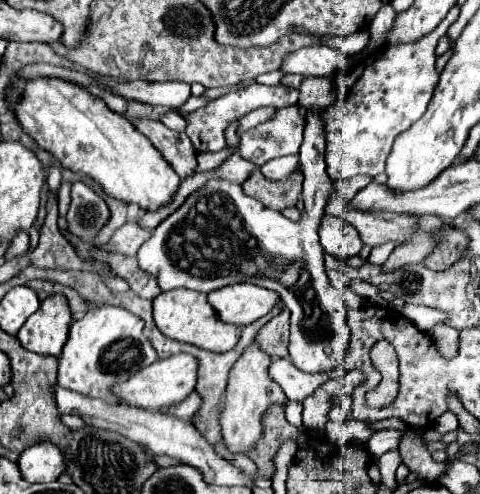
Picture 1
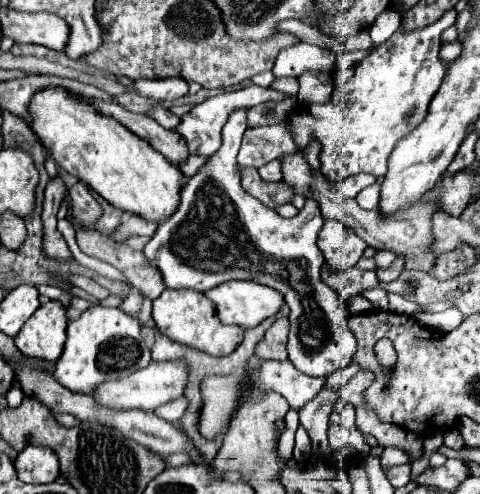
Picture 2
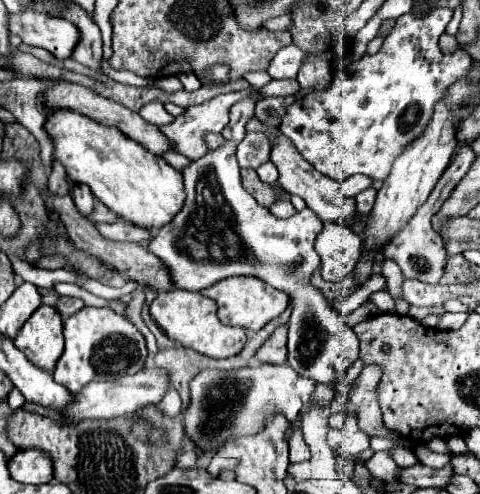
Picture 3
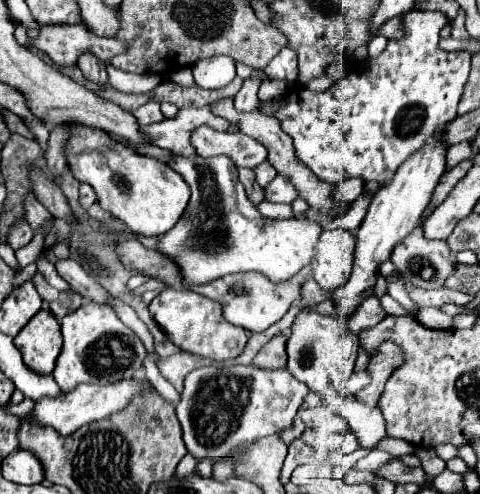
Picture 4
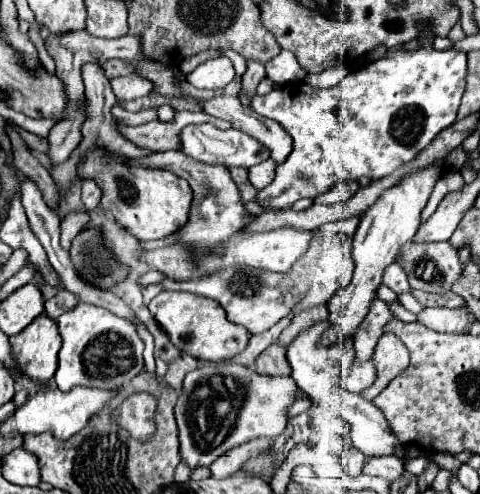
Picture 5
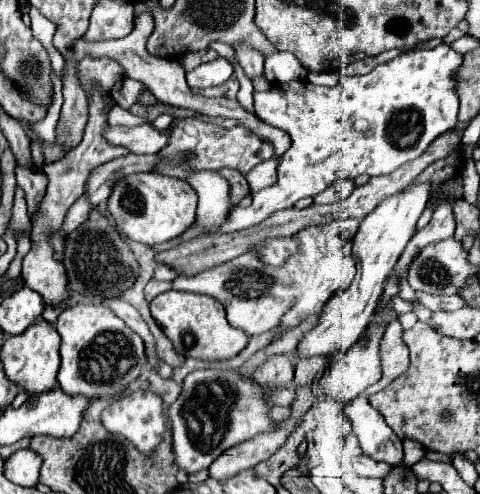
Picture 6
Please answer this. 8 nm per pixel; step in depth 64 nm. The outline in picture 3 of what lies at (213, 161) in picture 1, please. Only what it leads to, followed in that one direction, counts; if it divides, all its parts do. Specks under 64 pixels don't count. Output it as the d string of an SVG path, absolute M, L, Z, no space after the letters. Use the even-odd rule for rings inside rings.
M176 151L166 152L162 155L162 158L179 171L183 171L183 169L192 162L191 159L177 153Z

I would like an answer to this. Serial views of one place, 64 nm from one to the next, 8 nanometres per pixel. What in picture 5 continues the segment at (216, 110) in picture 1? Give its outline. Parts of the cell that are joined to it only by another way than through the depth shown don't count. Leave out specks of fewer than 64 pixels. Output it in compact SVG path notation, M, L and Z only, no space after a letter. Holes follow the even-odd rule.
M184 110L184 112L178 112L174 116L174 120L170 120L170 122L154 120L154 122L148 122L144 126L136 126L136 128L126 126L126 128L120 128L120 134L126 136L128 140L132 140L134 144L138 144L142 148L150 148L154 152L180 150L182 128L188 126L188 124L204 124L204 122L210 122L220 130L228 130L232 126L226 120L208 116L204 110L200 110L200 112Z

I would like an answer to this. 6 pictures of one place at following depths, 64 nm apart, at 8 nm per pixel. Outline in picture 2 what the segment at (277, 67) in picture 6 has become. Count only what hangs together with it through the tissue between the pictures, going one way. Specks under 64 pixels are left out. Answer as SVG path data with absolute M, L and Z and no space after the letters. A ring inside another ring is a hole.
M296 44L292 48L284 48L276 64L272 68L276 78L282 76L302 76L304 72L334 72L336 70L336 54L328 48L312 46L312 44Z

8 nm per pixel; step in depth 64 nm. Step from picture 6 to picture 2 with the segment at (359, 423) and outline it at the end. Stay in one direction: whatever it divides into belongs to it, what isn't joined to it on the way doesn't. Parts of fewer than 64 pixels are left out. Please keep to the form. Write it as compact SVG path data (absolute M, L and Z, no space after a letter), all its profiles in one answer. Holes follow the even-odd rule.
M236 110L222 128L224 142L220 150L212 154L208 164L202 166L200 172L186 182L178 210L164 222L164 240L150 240L142 250L144 258L148 260L148 264L160 270L166 288L192 288L198 292L208 292L228 280L256 280L258 284L278 290L290 308L290 362L308 376L328 376L330 372L346 368L350 364L356 352L356 340L346 324L350 312L344 300L340 300L340 296L336 296L336 292L332 292L332 288L328 288L320 276L320 268L324 264L324 256L320 256L320 250L316 248L318 232L324 226L320 206L312 198L312 192L308 192L300 214L294 218L282 218L276 210L260 204L260 200L246 194L240 186L236 164L236 154L244 130L246 110Z

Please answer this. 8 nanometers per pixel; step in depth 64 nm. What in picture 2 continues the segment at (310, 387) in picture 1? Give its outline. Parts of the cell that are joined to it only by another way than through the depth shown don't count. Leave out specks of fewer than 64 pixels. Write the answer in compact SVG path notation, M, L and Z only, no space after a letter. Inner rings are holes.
M266 360L260 368L258 384L260 388L266 386L274 392L280 392L292 408L302 408L308 400L312 400L322 390L326 378L304 376L302 372L296 372L296 368L288 364L288 360L284 362Z

